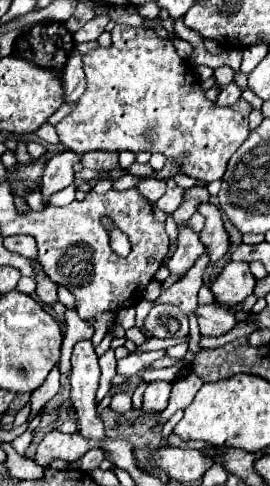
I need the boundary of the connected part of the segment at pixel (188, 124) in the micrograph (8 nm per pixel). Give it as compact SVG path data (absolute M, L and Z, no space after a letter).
M116 25L112 29L112 45L108 49L96 47L82 55L82 67L86 75L86 91L78 99L76 107L56 125L60 143L78 155L90 151L162 153L178 165L182 175L212 183L222 179L228 159L248 137L250 103L238 99L234 105L218 107L214 101L208 101L192 65L176 53L176 47L168 39L158 37L152 29Z

